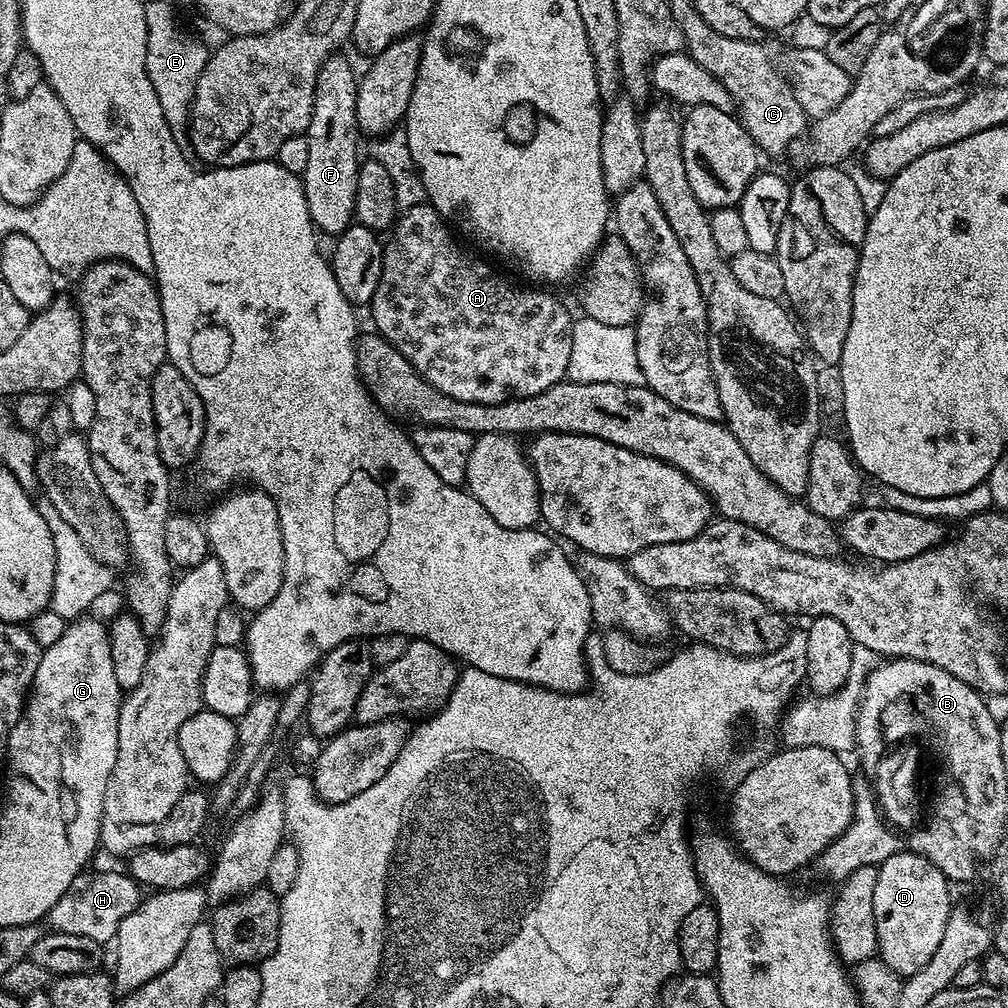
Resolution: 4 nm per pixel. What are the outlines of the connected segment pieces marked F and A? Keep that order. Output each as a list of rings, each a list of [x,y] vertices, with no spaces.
[[[344,54],[329,56],[316,79],[314,110],[306,133],[306,170],[302,174],[310,218],[313,225],[329,238],[339,236],[354,223],[358,170],[362,163],[362,156],[356,153],[358,76],[352,73],[351,62],[340,55]]]
[[[427,202],[415,204],[413,208],[403,209],[403,211],[399,213],[398,219],[394,227],[391,229],[390,235],[392,235],[392,237],[390,237],[389,240],[386,240],[386,243],[384,244],[384,265],[382,266],[382,278],[378,278],[378,290],[374,290],[374,298],[372,299],[372,303],[370,305],[372,320],[374,323],[376,323],[375,331],[379,333],[379,335],[387,338],[387,340],[391,340],[392,345],[394,345],[394,347],[399,350],[399,352],[401,352],[412,365],[415,366],[416,371],[419,372],[429,384],[435,386],[435,388],[438,389],[442,394],[452,396],[456,400],[465,400],[466,402],[474,402],[475,404],[501,404],[507,400],[517,400],[518,398],[533,396],[534,394],[542,394],[542,390],[550,390],[550,386],[561,383],[561,381],[567,377],[568,363],[570,362],[570,346],[572,345],[572,325],[574,323],[574,316],[571,316],[571,314],[568,313],[567,306],[564,305],[558,297],[551,296],[551,294],[548,293],[551,291],[545,290],[540,286],[532,286],[536,288],[523,288],[523,286],[520,284],[511,284],[510,281],[503,280],[503,278],[500,277],[499,274],[496,273],[486,261],[479,260],[479,258],[476,256],[471,256],[471,254],[468,253],[467,250],[455,240],[457,237],[454,235],[453,229],[450,227],[448,221],[441,216],[437,208],[432,207],[432,205]]]

